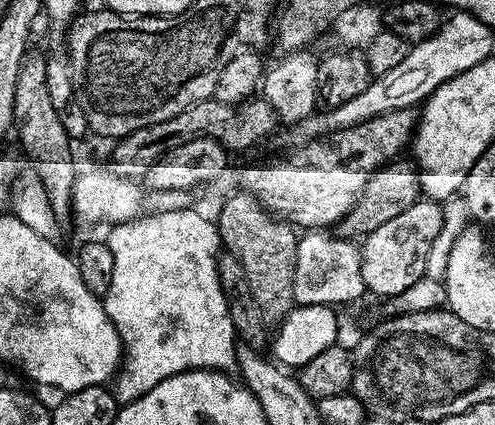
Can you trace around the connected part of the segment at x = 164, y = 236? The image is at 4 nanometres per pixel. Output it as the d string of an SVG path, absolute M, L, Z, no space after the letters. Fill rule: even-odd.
M196 207L180 208L174 212L154 211L154 216L142 215L136 220L128 220L126 224L114 224L108 229L107 243L111 250L111 258L115 258L115 275L111 277L111 286L103 298L105 312L111 318L115 330L121 339L123 349L123 363L115 377L115 395L122 405L127 405L133 400L138 400L143 394L147 394L155 386L167 378L171 378L180 372L194 372L197 368L203 368L210 372L223 372L233 374L237 372L237 345L239 343L237 333L233 330L231 314L227 310L227 300L221 289L221 274L219 271L219 253L222 251L222 240L217 231L216 223L208 220L201 212L196 212Z

